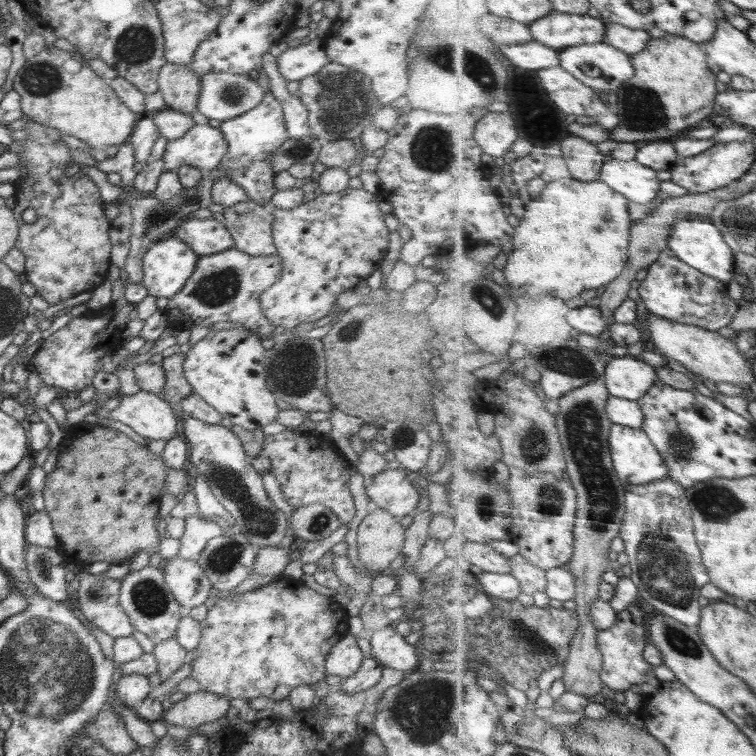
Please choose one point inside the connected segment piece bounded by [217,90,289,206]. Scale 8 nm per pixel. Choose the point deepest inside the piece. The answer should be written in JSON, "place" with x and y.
{"place":[251,138]}

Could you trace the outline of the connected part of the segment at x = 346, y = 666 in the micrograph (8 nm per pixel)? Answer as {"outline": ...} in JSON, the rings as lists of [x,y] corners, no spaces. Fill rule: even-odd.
{"outline":[[[347,633],[325,656],[325,674],[347,677],[352,676],[362,664],[364,655],[356,643],[356,637]]]}

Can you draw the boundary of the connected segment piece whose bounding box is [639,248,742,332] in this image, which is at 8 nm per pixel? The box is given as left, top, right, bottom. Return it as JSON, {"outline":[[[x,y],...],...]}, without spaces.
{"outline":[[[671,248],[648,267],[648,275],[642,281],[639,292],[643,302],[658,316],[675,320],[682,324],[694,324],[716,332],[730,326],[740,312],[742,304],[730,296],[730,286],[699,268],[682,260]]]}

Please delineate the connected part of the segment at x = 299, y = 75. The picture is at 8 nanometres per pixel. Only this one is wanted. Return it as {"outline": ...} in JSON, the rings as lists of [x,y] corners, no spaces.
{"outline":[[[322,38],[311,39],[307,44],[290,47],[277,58],[278,72],[288,81],[302,80],[318,74],[328,61]]]}

